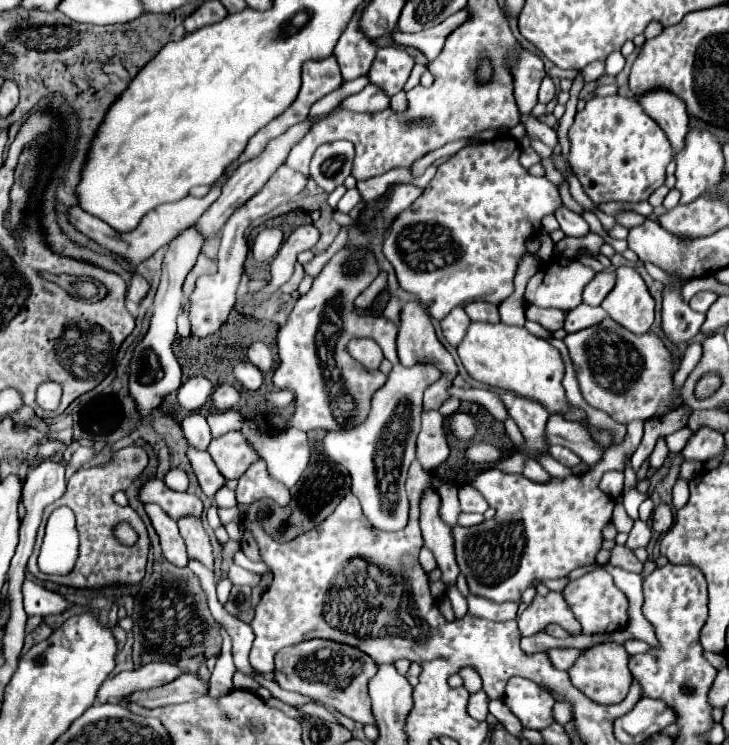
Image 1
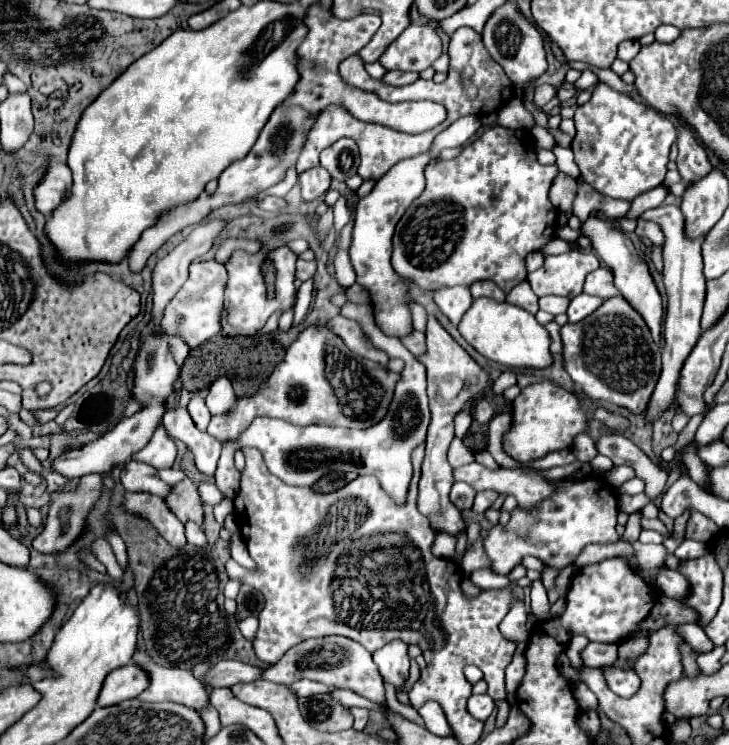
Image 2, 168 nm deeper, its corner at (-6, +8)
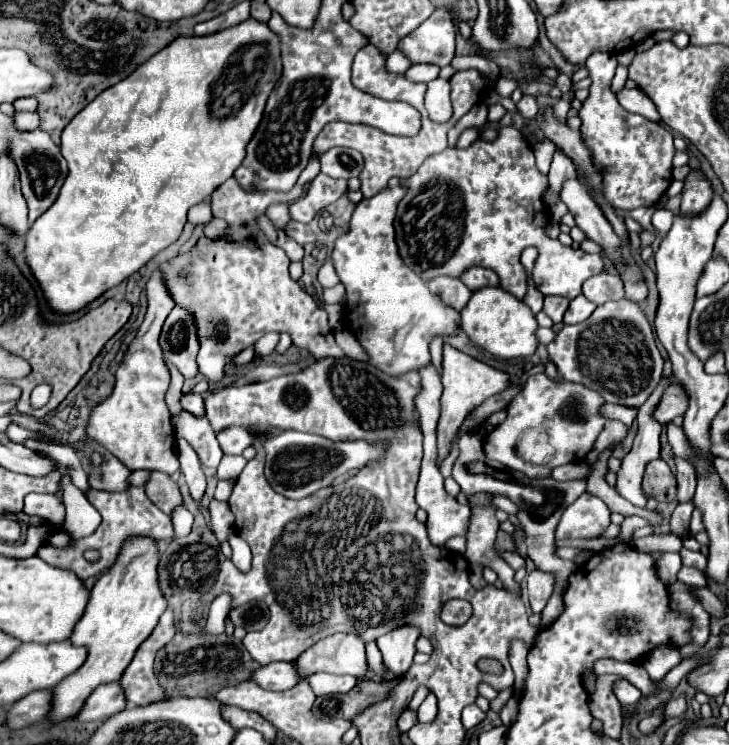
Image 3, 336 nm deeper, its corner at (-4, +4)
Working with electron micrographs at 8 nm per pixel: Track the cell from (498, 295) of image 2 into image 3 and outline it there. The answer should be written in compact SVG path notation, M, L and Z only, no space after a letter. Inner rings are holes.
M469 268L469 272L465 272L465 276L461 276L461 280L471 292L485 288L485 286L499 286L497 274L485 270L485 268Z

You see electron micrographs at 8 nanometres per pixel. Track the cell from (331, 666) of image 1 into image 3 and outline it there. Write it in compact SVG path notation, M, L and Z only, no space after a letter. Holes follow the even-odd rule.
M333 634L307 648L297 660L297 676L305 680L311 674L349 674L357 680L367 676L365 644L353 634Z

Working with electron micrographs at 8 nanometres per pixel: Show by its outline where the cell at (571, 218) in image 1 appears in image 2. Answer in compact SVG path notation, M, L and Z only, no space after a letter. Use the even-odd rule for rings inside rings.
M559 172L551 184L549 200L555 208L565 212L565 210L571 210L571 204L575 200L575 192L577 192L577 180Z

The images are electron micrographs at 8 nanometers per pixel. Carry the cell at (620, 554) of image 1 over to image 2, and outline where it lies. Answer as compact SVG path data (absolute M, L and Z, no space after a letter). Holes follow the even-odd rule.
M663 568L657 582L657 590L667 596L667 598L675 598L675 600L683 600L689 594L691 584L687 584L687 578L679 572L673 572L669 568Z

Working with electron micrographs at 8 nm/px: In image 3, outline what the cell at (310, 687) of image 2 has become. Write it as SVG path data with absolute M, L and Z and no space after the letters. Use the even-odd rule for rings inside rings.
M313 674L307 678L311 690L315 692L315 696L327 696L327 694L345 694L351 692L351 688L355 688L357 678L353 676L333 676L333 674Z

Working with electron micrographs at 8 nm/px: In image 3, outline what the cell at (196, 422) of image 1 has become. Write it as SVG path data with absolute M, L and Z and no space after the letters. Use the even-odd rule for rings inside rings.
M197 394L183 396L183 398L181 398L181 406L183 406L183 410L191 412L193 416L205 416L205 402L203 402L203 396L197 396Z

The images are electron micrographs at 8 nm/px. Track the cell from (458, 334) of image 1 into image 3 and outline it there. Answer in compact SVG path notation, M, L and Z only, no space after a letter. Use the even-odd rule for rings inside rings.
M441 276L437 280L431 280L429 290L433 294L437 294L447 306L451 306L457 312L461 312L467 306L469 296L471 296L469 288L459 278L449 278L449 276Z

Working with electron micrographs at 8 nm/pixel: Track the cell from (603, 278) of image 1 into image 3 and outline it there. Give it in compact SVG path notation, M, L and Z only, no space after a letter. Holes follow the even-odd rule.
M601 272L601 274L589 278L583 284L583 296L587 300L595 302L597 306L605 304L609 300L621 300L621 298L625 298L625 294L623 294L623 282L621 282L621 278L617 274Z

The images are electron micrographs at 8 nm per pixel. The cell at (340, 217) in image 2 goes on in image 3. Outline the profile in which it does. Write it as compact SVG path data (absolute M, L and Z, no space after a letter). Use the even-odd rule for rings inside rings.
M329 258L325 260L325 264L319 270L319 282L321 282L323 288L333 288L333 286L339 284L339 276L337 276L335 266L333 266L333 262Z

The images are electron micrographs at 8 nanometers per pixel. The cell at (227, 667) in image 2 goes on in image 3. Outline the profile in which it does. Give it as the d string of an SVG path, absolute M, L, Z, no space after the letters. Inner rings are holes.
M273 662L255 670L251 682L259 684L263 690L283 690L283 686L293 688L299 680L293 672L293 662Z

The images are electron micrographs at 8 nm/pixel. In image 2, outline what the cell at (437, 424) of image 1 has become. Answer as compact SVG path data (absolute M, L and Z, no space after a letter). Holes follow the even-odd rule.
M455 438L455 440L451 442L451 446L449 446L449 456L447 456L447 460L449 460L449 464L451 464L453 468L457 468L457 466L463 466L463 464L473 462L475 456L473 456L473 450L463 444L463 440Z

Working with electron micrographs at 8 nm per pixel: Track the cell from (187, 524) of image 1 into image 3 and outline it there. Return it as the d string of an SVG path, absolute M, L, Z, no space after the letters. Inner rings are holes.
M153 472L149 484L145 484L145 492L149 500L165 514L171 514L177 506L183 506L183 496L179 492L179 486L177 482L173 482L169 474Z

